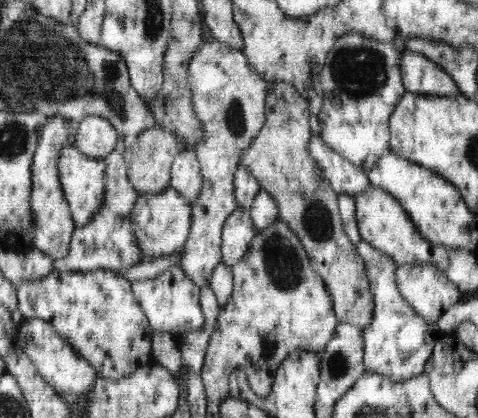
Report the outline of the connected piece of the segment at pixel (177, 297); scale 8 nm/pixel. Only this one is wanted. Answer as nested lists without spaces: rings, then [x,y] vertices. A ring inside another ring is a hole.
[[[179,264],[153,279],[132,282],[131,288],[153,332],[170,332],[180,339],[186,332],[201,330],[204,325],[204,314],[199,302],[200,287],[186,276]]]

